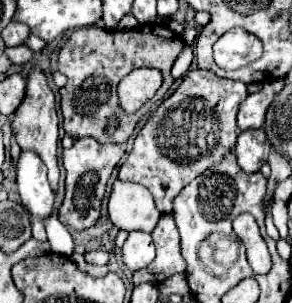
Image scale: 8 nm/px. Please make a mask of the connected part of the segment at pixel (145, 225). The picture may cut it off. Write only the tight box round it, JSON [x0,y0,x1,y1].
[107,180,161,232]

